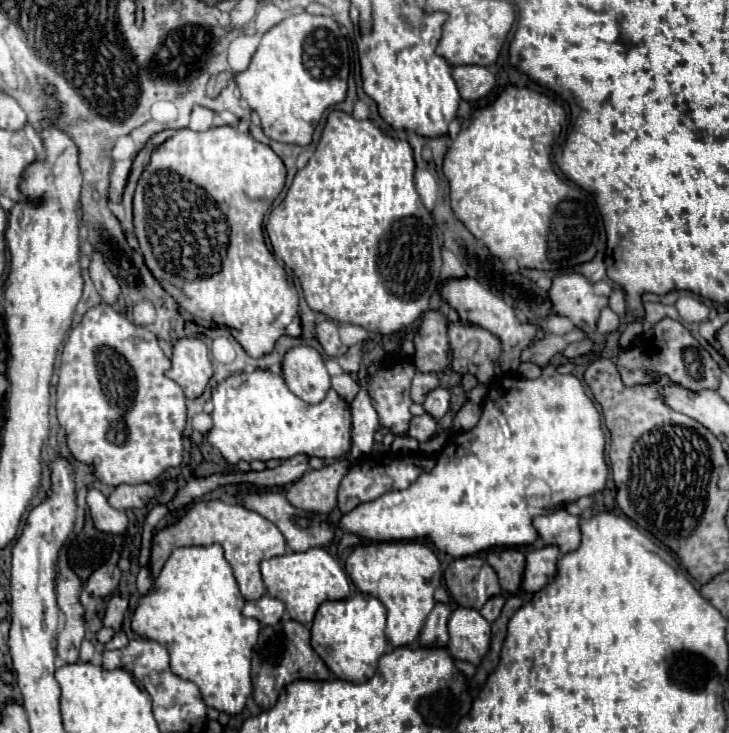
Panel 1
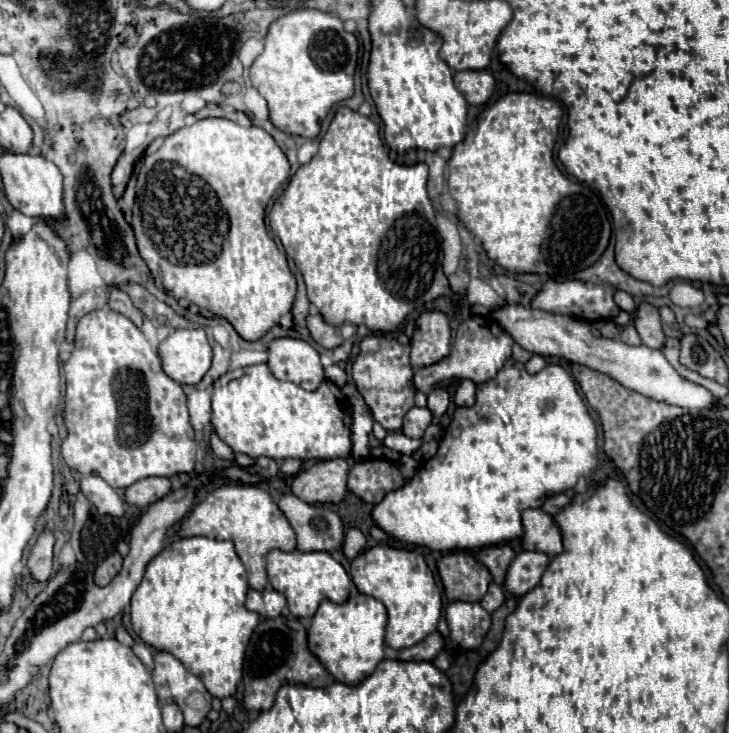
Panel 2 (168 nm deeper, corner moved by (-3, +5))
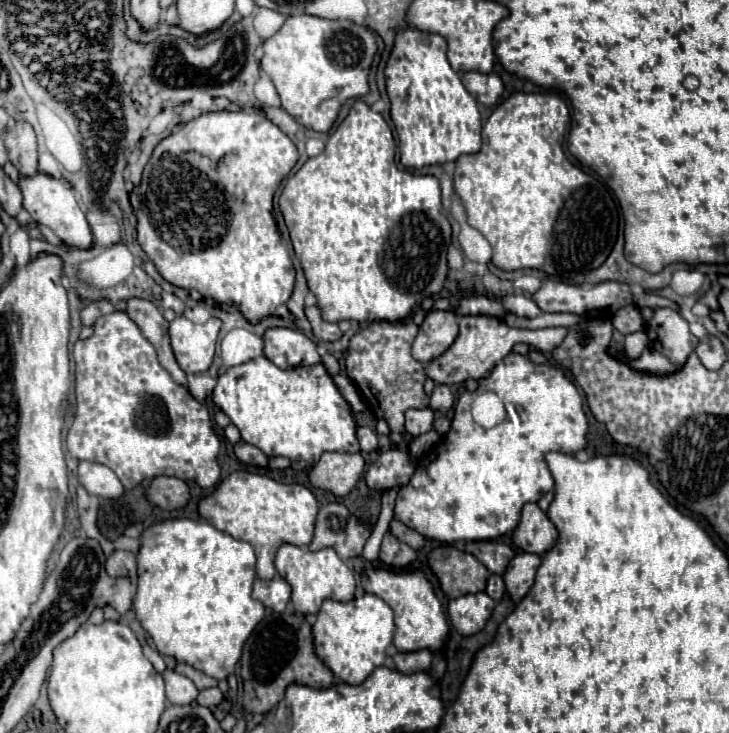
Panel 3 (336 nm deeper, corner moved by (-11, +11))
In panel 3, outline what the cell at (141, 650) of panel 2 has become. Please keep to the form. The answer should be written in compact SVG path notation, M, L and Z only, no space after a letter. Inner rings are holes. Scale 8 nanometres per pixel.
M164 671L162 677L166 683L166 697L170 703L186 705L186 703L192 703L196 699L198 689L188 677L184 677L176 671Z

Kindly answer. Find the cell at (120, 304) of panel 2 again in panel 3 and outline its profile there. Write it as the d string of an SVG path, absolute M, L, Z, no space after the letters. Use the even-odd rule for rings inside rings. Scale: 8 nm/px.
M128 299L126 303L128 303L128 309L126 309L128 317L140 327L142 335L154 345L160 365L172 375L172 379L178 385L186 387L188 379L174 359L170 339L168 339L168 321L162 317L160 309L146 299Z

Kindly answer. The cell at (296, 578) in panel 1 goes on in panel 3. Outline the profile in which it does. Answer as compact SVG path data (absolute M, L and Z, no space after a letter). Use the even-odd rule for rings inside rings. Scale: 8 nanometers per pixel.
M286 543L276 553L276 571L292 587L292 605L302 615L308 615L308 613L316 615L324 599L332 599L332 601L354 599L354 587L356 587L354 575L348 569L348 565L336 555L334 549L320 549L312 553L306 547L296 547Z

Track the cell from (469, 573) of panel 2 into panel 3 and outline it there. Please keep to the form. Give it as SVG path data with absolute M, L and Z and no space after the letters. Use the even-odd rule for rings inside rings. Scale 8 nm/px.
M448 545L434 549L428 555L428 565L448 599L484 591L490 577L488 569L476 557Z

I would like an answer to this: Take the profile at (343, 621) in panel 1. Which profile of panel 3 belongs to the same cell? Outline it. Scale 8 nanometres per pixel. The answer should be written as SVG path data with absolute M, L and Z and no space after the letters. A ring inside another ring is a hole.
M370 593L348 603L326 599L312 625L312 633L316 655L334 673L336 681L360 685L376 667L384 665L386 647L392 643L394 635L394 617L392 609L380 597Z

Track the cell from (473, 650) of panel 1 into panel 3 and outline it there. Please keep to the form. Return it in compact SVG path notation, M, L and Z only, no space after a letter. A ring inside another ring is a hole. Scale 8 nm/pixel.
M480 591L452 599L448 603L448 617L460 635L474 635L486 625L492 609L494 601Z

